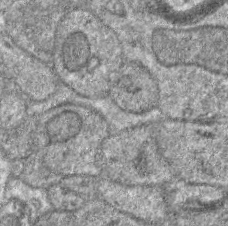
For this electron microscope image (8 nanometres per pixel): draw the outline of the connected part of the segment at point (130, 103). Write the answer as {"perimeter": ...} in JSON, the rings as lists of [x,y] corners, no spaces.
{"perimeter":[[[129,61],[112,77],[108,95],[121,109],[134,113],[150,110],[159,102],[155,79],[143,66]]]}

